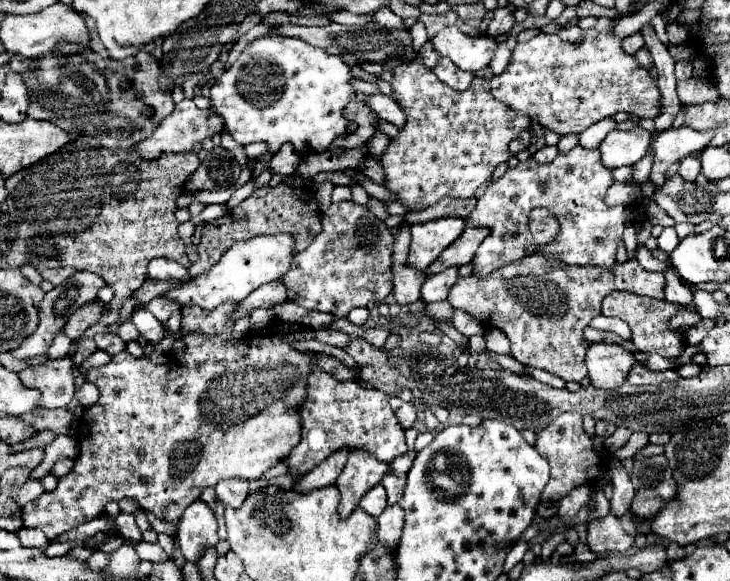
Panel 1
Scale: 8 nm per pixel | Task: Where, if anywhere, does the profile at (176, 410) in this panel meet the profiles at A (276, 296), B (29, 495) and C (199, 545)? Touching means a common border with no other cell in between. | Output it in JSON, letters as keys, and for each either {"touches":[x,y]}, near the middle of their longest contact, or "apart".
{"A":{"touches":[233,313]},"B":{"touches":[34,500]},"C":{"touches":[187,507]}}

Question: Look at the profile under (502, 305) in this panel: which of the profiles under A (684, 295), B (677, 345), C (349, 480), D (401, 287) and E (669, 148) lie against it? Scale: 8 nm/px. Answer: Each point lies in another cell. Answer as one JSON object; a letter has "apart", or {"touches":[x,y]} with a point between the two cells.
{"A":{"touches":[665,284]},"B":{"touches":[628,292]},"C":"apart","D":"apart","E":"apart"}

